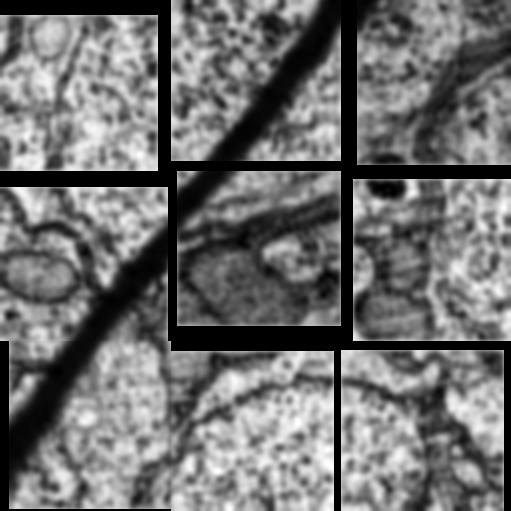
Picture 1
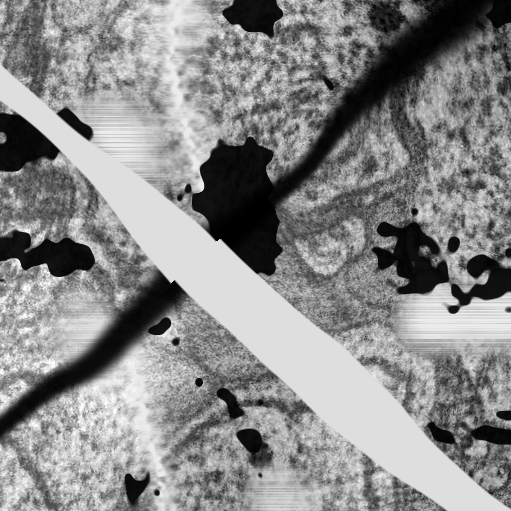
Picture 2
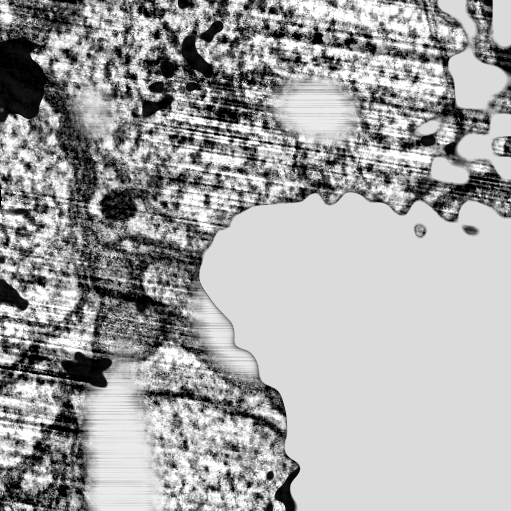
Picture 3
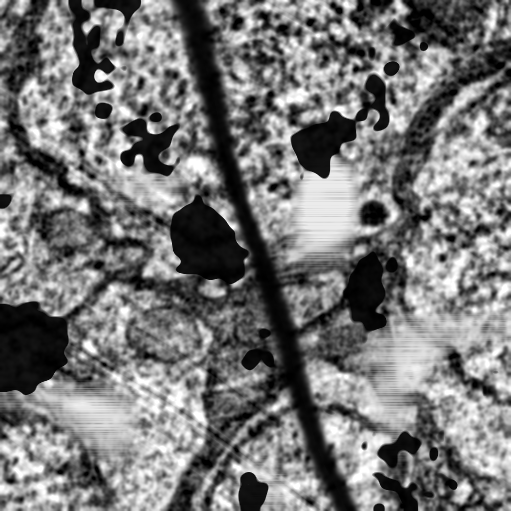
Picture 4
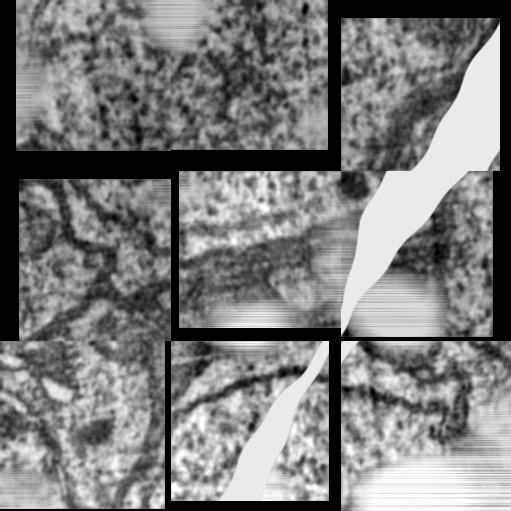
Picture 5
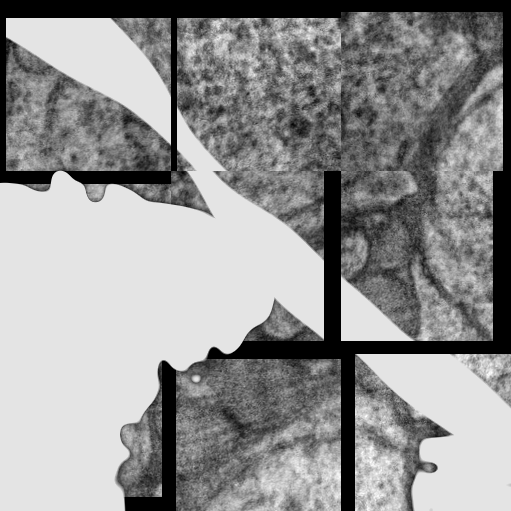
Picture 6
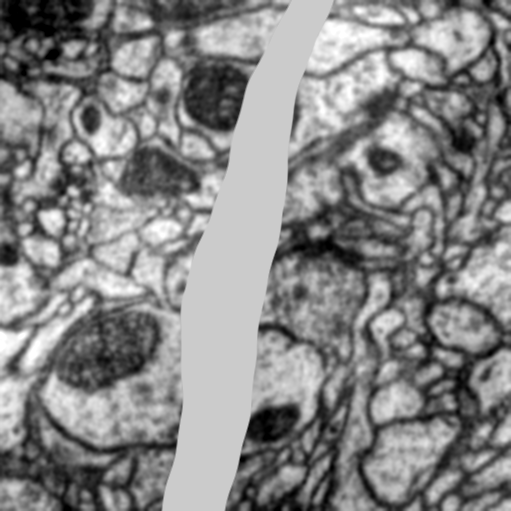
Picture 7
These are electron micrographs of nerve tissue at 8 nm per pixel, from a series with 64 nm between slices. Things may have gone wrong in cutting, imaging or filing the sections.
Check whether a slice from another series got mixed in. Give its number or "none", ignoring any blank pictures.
7

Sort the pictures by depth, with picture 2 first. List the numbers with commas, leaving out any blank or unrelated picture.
2, 6, 4, 3, 1, 5

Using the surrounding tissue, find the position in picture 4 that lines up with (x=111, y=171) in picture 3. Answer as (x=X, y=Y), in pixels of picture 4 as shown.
(x=381, y=178)

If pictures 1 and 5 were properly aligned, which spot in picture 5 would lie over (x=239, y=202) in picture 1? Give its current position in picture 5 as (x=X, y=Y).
(x=247, y=225)

